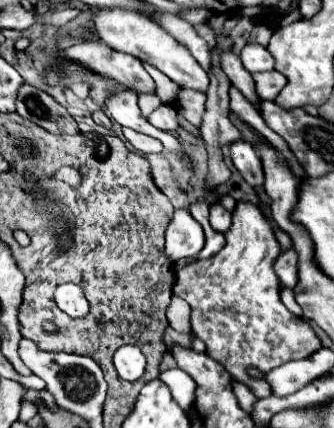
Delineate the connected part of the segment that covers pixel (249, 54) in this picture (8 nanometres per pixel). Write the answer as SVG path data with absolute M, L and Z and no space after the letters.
M246 45L240 53L240 59L244 63L244 67L250 73L258 73L258 71L272 71L274 69L274 61L272 55L266 47L262 45Z

